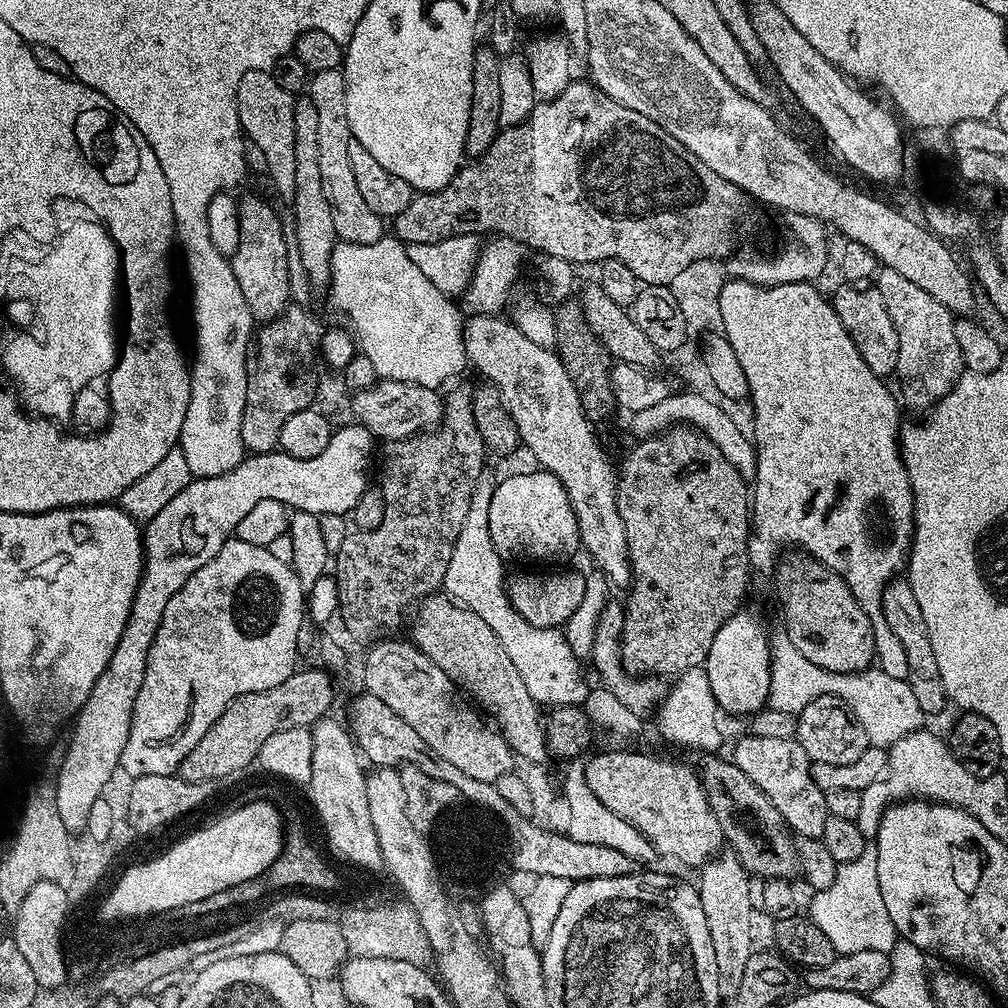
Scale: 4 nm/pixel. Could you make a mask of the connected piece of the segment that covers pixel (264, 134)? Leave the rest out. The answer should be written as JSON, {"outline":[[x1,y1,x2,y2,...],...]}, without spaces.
{"outline":[[252,68,242,74,242,82,236,84,236,115,243,135,257,144,266,158,267,179,272,179,276,192,284,198,294,194,294,106,293,93,282,90,274,82,271,71]]}

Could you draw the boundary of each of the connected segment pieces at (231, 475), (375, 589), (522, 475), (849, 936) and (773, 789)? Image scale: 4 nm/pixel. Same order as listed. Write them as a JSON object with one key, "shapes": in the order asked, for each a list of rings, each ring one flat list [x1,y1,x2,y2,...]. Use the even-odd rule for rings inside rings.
{"shapes":[[[351,422,345,428,337,427,333,431,330,442,318,458,294,458,279,450,258,452,249,455,234,470,226,470,226,474,217,476,201,476,193,478,162,510,156,510,154,518,147,521,143,529,144,537,144,573,140,575,138,590,134,594,134,602,130,606,130,618,126,618,126,626,122,630,122,638,118,638,118,646,114,646,114,654,110,654,110,662,106,662,106,670,94,682,94,690,90,690,90,698,76,713,71,725,72,736,68,740,66,758,58,770,56,789,58,790,58,814,62,818,62,826,70,834,83,833,86,829,86,818,90,818,90,810,94,802,105,795,104,787,112,780,112,775,120,768,122,750,126,750,126,738,130,738,130,722,134,710,134,698,138,698,138,690,142,690,142,678,146,678,146,658,150,658,150,646,154,646,154,634,158,634,158,626,162,622,162,610,166,610,166,602,182,590,186,578,194,574,194,570,202,570,218,550,235,533,238,522,246,518,246,513,254,510,258,502,273,500,282,502,292,512,306,511,319,518,332,516,340,518,344,512,351,513,352,508,362,498,362,494,370,487,368,471,372,468,372,443,374,437,369,428,359,422]],[[471,387,454,389,444,400,444,419,439,426,427,432,420,432,416,436,408,436,405,440,394,440,383,445,384,469,380,472,378,486,386,498,386,518,382,518,382,526,378,526,374,530,366,530,365,532,352,530,352,533,341,542,340,549,337,552,335,549,334,552,334,566,336,562,334,577,336,579,337,596,340,604,338,616,339,619,344,619,345,630,356,640,368,640,367,642,379,641,385,635,384,628,394,627,403,618,404,611,408,607,411,609,413,605,423,600,425,596,430,596,441,591,444,579,446,578,446,566,450,566,450,558,454,554,454,546,458,542,458,534,462,534,462,522,466,522,466,514,470,514,470,502,472,501,476,484,486,472,486,468,484,468,486,449,482,442,482,434,478,434,478,426,474,424,472,393,473,389]],[[535,470,536,472,520,472,517,476,508,476,492,489,490,498,490,536,494,542,494,550,502,558,521,556,524,560,556,560,559,556,572,556,581,547,578,518,570,504,570,498,562,486,562,482,552,472]],[[868,846,854,862,839,865,836,877,826,890,813,895,811,920,818,930,830,938,838,954,858,953,863,950,882,950,889,953,898,939,896,927,886,914,882,890,878,890,878,858,875,847]],[[746,734,736,744,736,749,730,753,731,759,770,798,774,810,782,814,789,829,800,838,818,838,822,834,822,826,826,826,828,811,824,791,814,782,812,777,813,762,809,760,806,751,799,742,786,738,764,738]]]}

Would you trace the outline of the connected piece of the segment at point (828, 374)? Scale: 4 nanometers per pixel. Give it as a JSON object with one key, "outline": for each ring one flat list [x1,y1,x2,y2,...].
{"outline":[[728,278,725,279,722,294,718,298,718,306,722,310,723,334,730,342,730,346,734,346,734,354,738,354,738,363,742,365,742,370,746,374,750,405,752,404,753,429,751,428,751,431,754,433,756,445,756,479,750,492,748,562,755,571,757,568,760,572,769,571,768,573,771,573,777,567,785,549,796,545,807,555,813,556,815,560,822,562,833,572,837,572,846,582,846,586,850,586,850,594,858,598,858,606,862,606,862,610,866,610,870,618,876,647,875,663,878,668,890,674,892,678,907,680,910,666,906,663,906,649,902,647,902,642,898,642,894,630,890,630,890,625,886,622,886,614,882,612,882,594,886,586,890,581,897,579,908,567,908,555,912,553,912,532,916,529,912,487,904,460,900,456,901,405,893,389,891,392,884,385,887,383,881,377,876,376,874,370,866,366,866,362,862,362,862,354,858,354,858,346,854,346,846,326,842,326,842,318,838,318,838,314,832,309,831,299,827,295,824,297,816,287,815,283,805,282,803,284,776,284,772,288,767,288,761,284]]}

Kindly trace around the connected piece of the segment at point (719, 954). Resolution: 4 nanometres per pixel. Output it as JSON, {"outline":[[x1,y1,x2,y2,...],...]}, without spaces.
{"outline":[[724,850,717,853,707,864,701,867,700,884,696,889,706,915,707,929,710,930,711,945,714,948,714,960,718,967,719,994,726,1002,735,1001,738,989,742,986,743,971,747,959,753,952,752,934,752,892,751,875,742,866,735,852]]}

